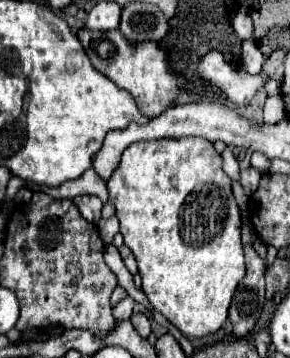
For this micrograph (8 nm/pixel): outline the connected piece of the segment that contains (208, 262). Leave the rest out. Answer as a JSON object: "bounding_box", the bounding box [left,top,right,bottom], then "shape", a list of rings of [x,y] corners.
{"bounding_box":[107,137,245,337],"shape":[[[181,137],[181,139],[159,139],[159,141],[145,141],[145,143],[133,143],[125,149],[117,169],[107,181],[109,189],[109,201],[115,205],[115,215],[121,223],[121,233],[125,237],[125,245],[133,251],[135,261],[139,265],[139,275],[143,279],[143,293],[147,295],[151,307],[159,311],[163,317],[167,317],[183,335],[187,337],[205,337],[223,327],[227,321],[227,311],[231,305],[231,297],[237,289],[237,285],[243,281],[245,275],[245,263],[243,263],[243,243],[241,243],[241,215],[239,207],[235,203],[233,191],[231,191],[231,179],[223,171],[223,157],[215,151],[213,143],[201,137]]]}

